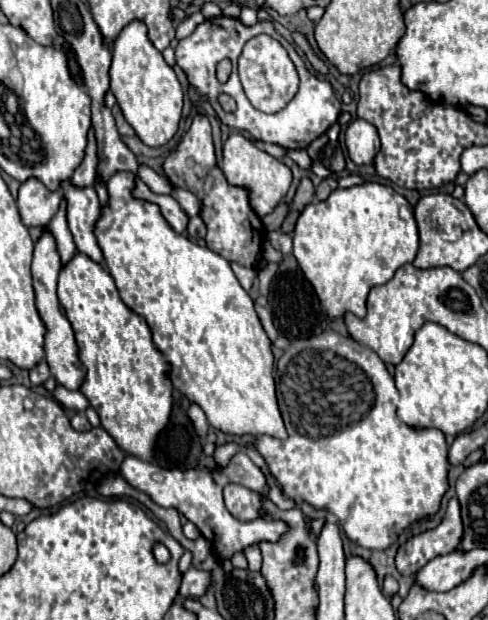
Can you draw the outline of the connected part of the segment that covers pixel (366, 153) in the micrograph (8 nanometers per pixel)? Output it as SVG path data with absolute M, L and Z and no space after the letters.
M354 119L346 129L346 149L356 165L370 165L380 149L378 131L364 119Z

